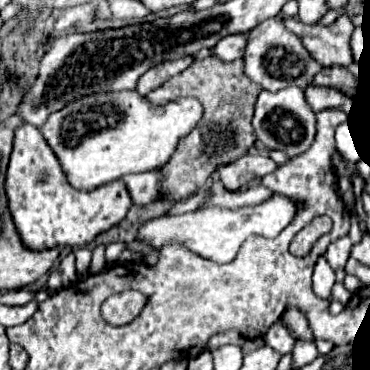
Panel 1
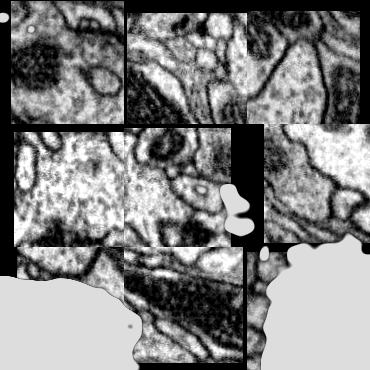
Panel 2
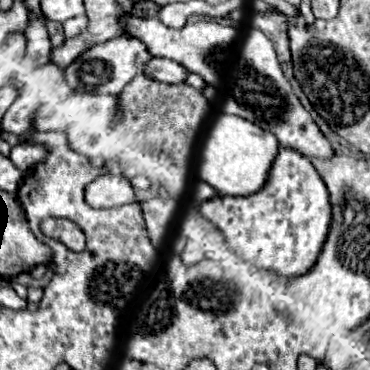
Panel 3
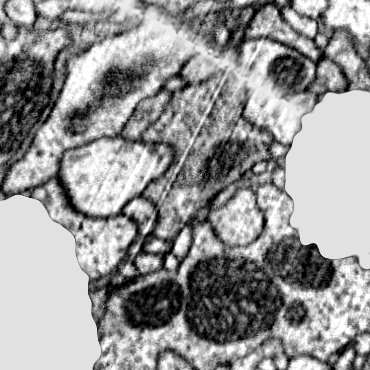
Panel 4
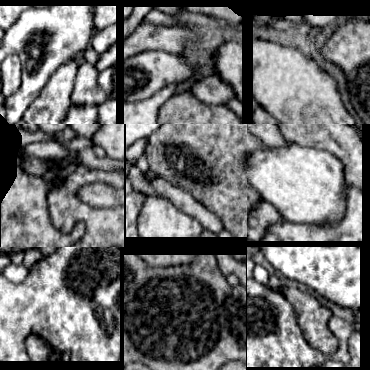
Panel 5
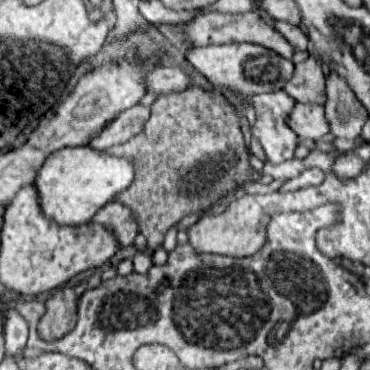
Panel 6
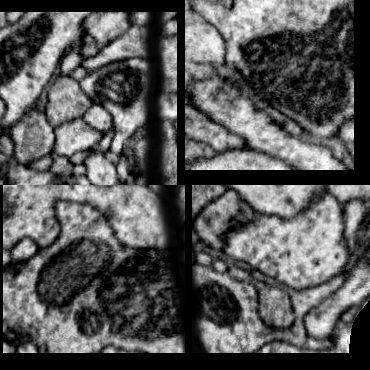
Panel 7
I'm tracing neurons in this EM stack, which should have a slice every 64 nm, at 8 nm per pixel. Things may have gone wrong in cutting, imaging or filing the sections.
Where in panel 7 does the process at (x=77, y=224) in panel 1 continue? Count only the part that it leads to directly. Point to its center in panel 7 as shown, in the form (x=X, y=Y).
(x=306, y=251)

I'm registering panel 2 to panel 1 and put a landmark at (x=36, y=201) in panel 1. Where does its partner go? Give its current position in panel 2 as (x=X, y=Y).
(x=289, y=112)

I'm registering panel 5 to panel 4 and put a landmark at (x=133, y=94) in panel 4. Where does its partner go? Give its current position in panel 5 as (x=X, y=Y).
(x=273, y=104)

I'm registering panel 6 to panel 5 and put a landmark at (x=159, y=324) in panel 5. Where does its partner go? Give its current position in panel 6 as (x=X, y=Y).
(x=232, y=313)

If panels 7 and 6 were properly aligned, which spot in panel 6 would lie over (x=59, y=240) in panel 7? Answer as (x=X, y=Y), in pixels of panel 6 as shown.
(x=313, y=250)

